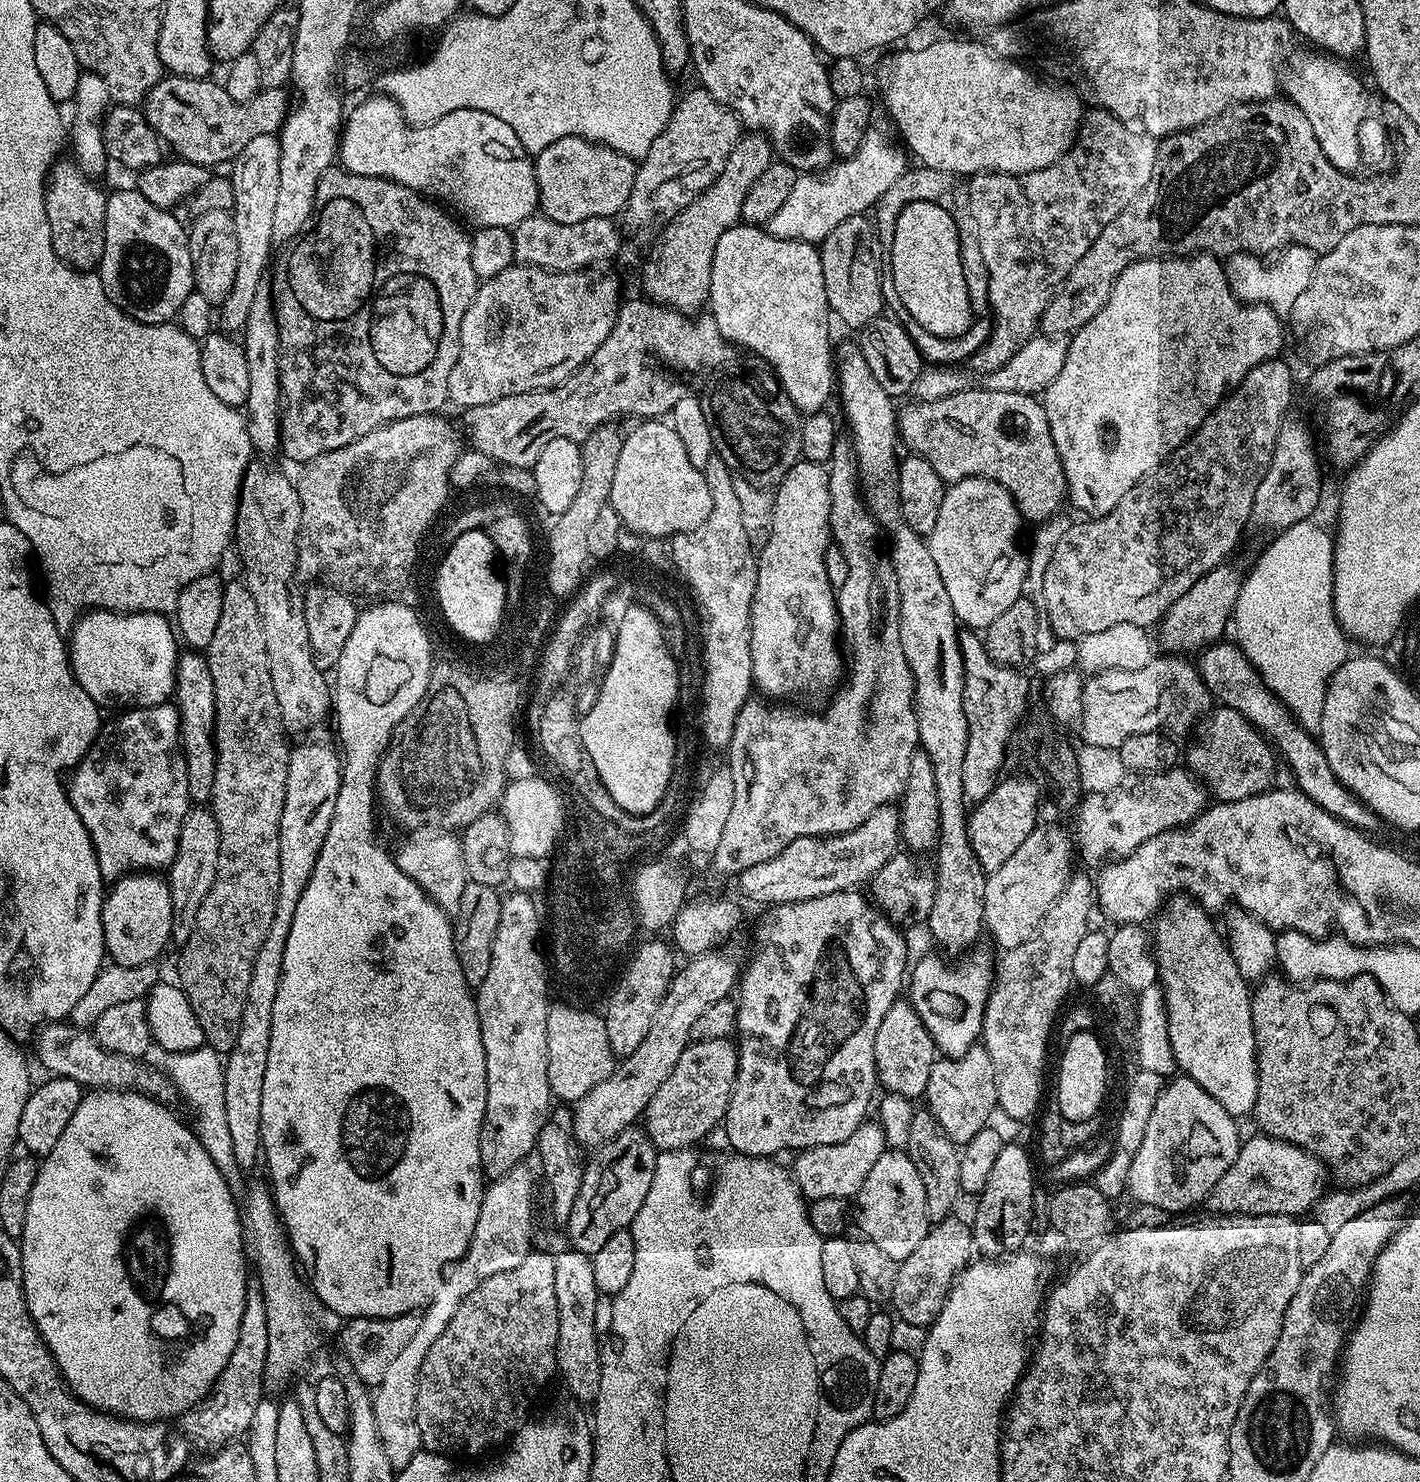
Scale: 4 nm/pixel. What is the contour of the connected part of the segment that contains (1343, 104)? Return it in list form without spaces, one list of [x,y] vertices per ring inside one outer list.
[[[1316,54],[1320,56],[1300,56],[1292,64],[1292,79],[1288,82],[1288,92],[1286,92],[1287,97],[1292,101],[1293,104],[1297,104],[1302,110],[1302,114],[1306,114],[1306,118],[1310,121],[1310,126],[1314,129],[1314,136],[1318,138],[1318,146],[1322,146],[1322,150],[1326,154],[1326,158],[1330,158],[1330,162],[1338,170],[1343,172],[1351,172],[1353,174],[1359,173],[1361,170],[1359,168],[1372,168],[1375,164],[1380,164],[1384,159],[1389,159],[1390,156],[1390,136],[1386,131],[1386,125],[1384,123],[1384,117],[1382,115],[1381,105],[1376,105],[1377,97],[1364,89],[1364,84],[1359,80],[1358,77],[1352,76],[1352,72],[1348,68],[1343,68],[1343,63],[1337,62],[1326,54]]]

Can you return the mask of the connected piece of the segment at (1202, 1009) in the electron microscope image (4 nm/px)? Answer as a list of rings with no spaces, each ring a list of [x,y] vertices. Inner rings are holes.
[[[1176,894],[1157,911],[1156,929],[1151,929],[1158,984],[1164,993],[1168,1011],[1170,1046],[1174,1050],[1177,1069],[1198,1082],[1232,1117],[1251,1115],[1257,1101],[1259,1076],[1256,1070],[1256,1039],[1252,1025],[1252,997],[1249,981],[1244,979],[1234,962],[1228,941],[1213,917],[1187,894]]]

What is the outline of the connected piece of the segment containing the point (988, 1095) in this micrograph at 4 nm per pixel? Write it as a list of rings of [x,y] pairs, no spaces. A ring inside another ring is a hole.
[[[973,1046],[966,1054],[951,1058],[937,1059],[930,1070],[929,1082],[926,1083],[923,1099],[928,1100],[927,1111],[942,1126],[946,1138],[950,1138],[957,1146],[962,1146],[978,1134],[978,1130],[988,1127],[990,1112],[997,1108],[996,1087],[994,1086],[994,1062],[990,1062],[990,1054],[982,1046]]]

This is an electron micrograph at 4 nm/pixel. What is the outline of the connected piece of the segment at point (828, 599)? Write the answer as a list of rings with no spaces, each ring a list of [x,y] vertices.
[[[801,458],[784,475],[784,479],[775,485],[770,542],[759,549],[756,562],[756,585],[750,602],[750,662],[752,682],[761,697],[808,696],[819,688],[835,689],[836,679],[839,676],[841,679],[845,671],[846,660],[838,639],[841,626],[840,614],[836,611],[836,592],[824,565],[831,540],[828,469],[823,464]]]

